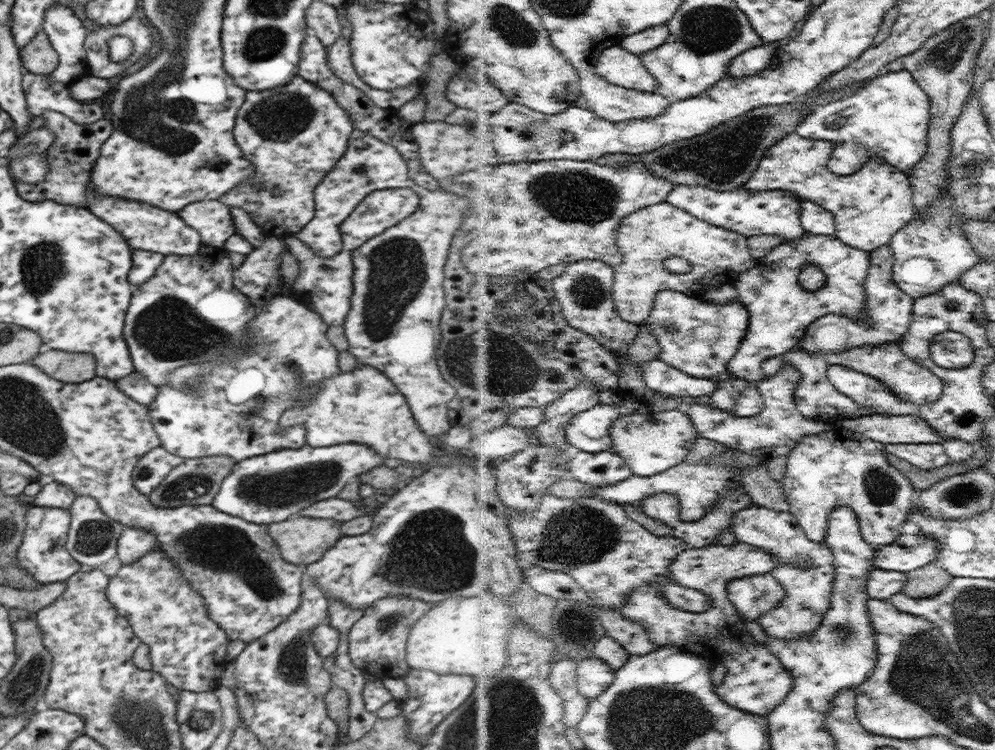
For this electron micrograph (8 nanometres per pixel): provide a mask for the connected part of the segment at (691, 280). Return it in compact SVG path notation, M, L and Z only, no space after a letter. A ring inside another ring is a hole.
M668 201L641 208L627 216L620 228L618 242L625 260L622 266L615 269L615 303L628 322L639 325L651 320L662 291L677 290L702 299L713 288L736 285L745 272L759 264L752 253L748 236L698 218ZM672 256L692 261L693 272L672 272L666 266L666 260Z

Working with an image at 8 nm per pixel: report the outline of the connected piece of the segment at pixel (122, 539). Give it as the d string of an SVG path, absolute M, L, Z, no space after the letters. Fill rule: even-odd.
M127 527L118 537L116 552L120 564L132 564L143 555L148 555L157 546L156 534L141 528Z

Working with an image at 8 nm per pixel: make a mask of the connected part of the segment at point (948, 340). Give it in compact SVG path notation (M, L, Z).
M947 331L933 338L931 357L942 368L954 368L957 365L968 366L975 358L975 350L967 336Z

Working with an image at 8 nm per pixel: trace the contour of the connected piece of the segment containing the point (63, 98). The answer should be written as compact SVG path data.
M23 73L22 88L30 115L41 116L44 111L56 111L68 116L75 124L90 125L104 118L102 108L97 104L82 105L70 96L69 85L50 82L47 75Z

